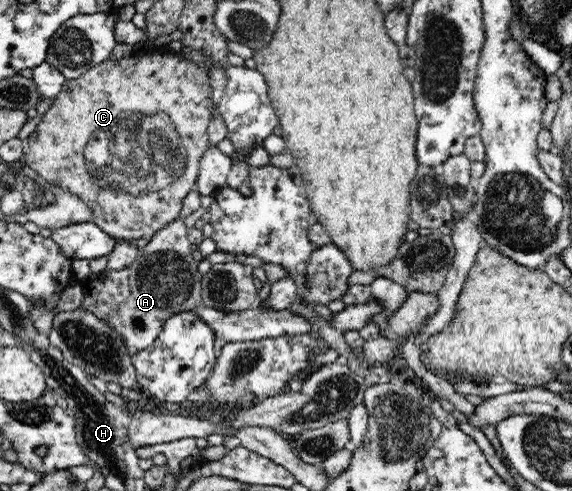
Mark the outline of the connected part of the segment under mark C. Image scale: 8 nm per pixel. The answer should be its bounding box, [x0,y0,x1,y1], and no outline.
[21,45,216,241]

